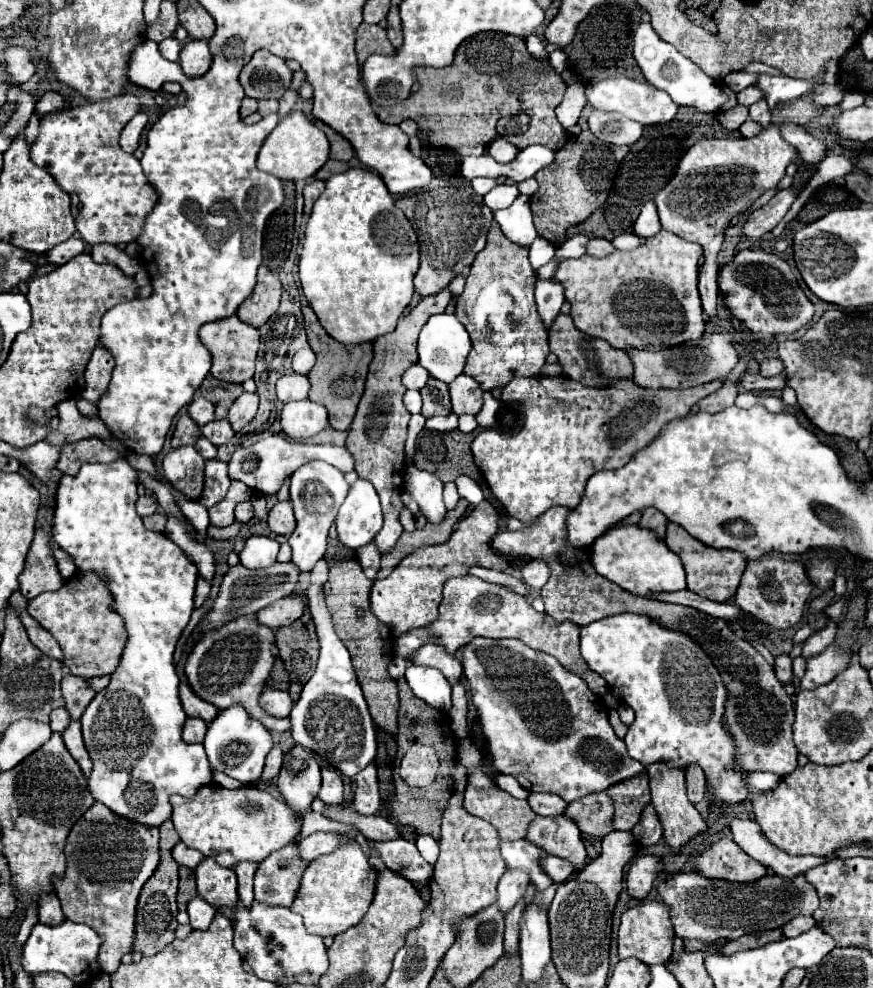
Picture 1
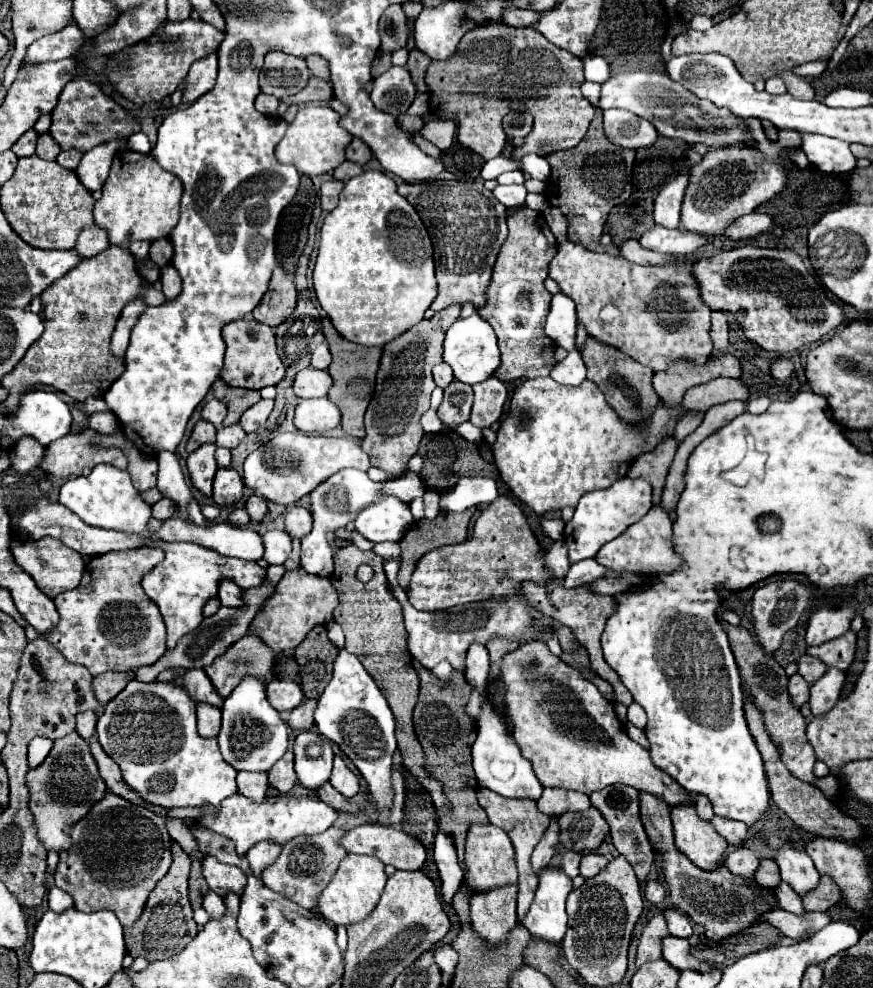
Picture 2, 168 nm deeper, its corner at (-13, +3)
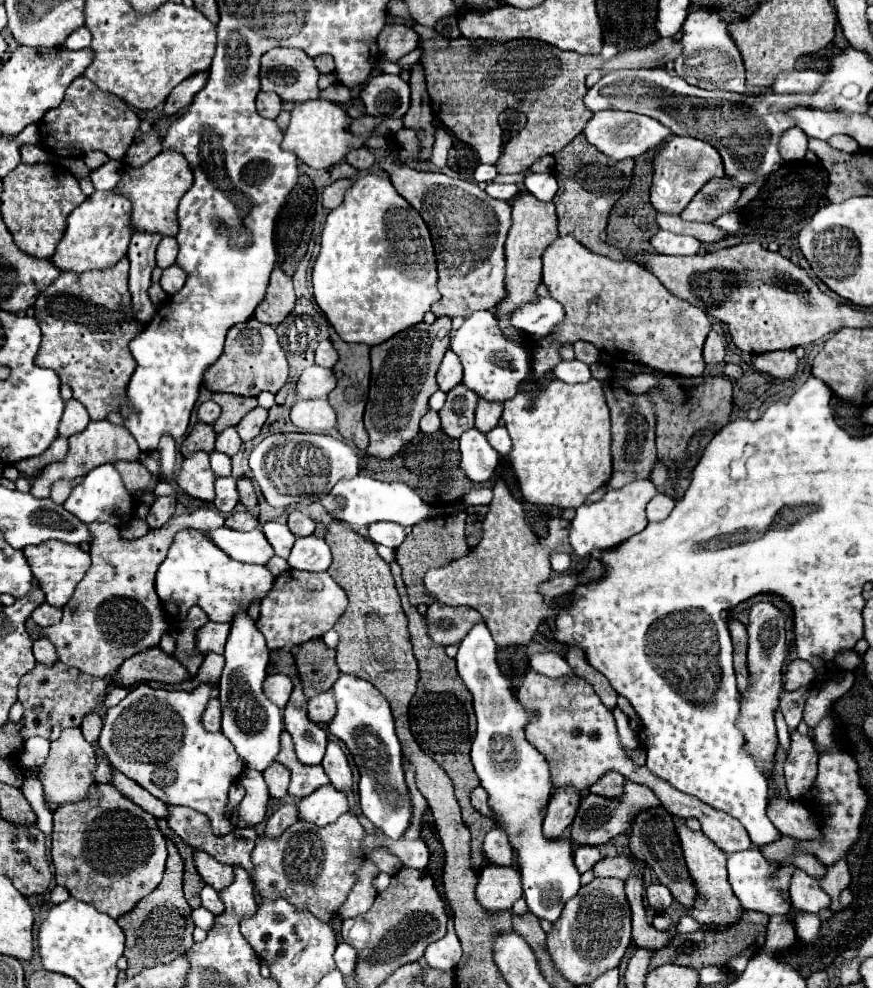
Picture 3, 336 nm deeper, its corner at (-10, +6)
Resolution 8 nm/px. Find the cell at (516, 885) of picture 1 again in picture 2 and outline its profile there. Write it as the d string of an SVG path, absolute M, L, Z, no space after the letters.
M551 816L551 824L549 824L547 832L539 840L539 844L535 846L535 852L531 856L531 864L533 864L535 874L539 870L543 870L551 862L551 858L553 858L553 854L557 850L557 844L559 844L559 818Z

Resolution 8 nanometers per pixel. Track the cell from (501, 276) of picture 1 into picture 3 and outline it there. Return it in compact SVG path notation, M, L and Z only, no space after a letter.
M522 193L516 197L516 201L512 203L512 227L508 231L508 239L506 239L506 277L504 277L504 285L506 285L506 295L504 299L496 305L496 321L498 327L504 335L508 335L508 339L516 339L516 343L524 343L524 347L534 349L534 343L522 329L516 329L510 319L512 313L516 309L520 309L522 305L538 299L536 297L536 289L542 283L542 253L546 251L546 247L550 243L554 243L558 237L558 219L556 219L556 207L552 201L544 203L538 201L534 195L530 193Z

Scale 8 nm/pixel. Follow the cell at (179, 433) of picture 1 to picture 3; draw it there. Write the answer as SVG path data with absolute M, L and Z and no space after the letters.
M196 423L192 433L184 439L180 451L184 457L194 455L196 451L214 451L214 441L216 441L216 433L212 429L212 425L204 425L204 423Z

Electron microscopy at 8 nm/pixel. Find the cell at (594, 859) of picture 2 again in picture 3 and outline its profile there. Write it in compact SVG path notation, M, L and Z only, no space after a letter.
M602 857L596 867L592 867L594 877L616 877L616 879L628 879L632 871L632 859L630 857Z

